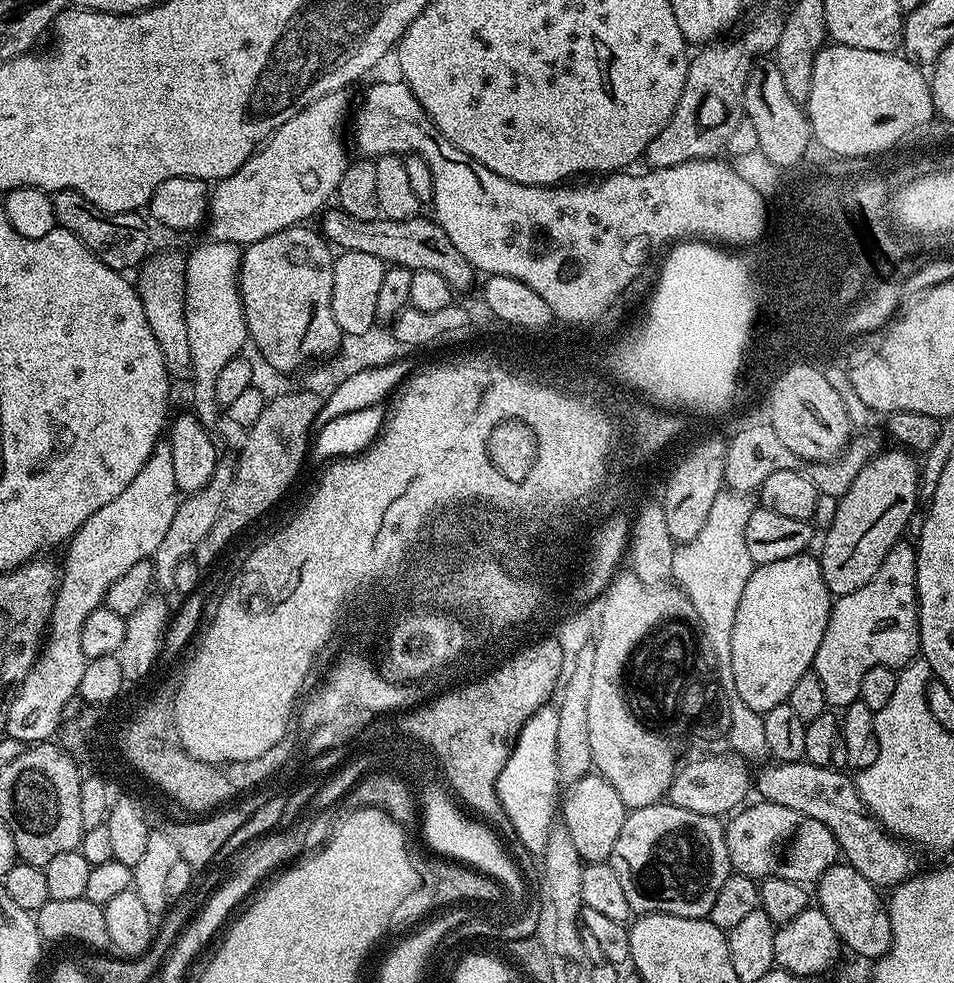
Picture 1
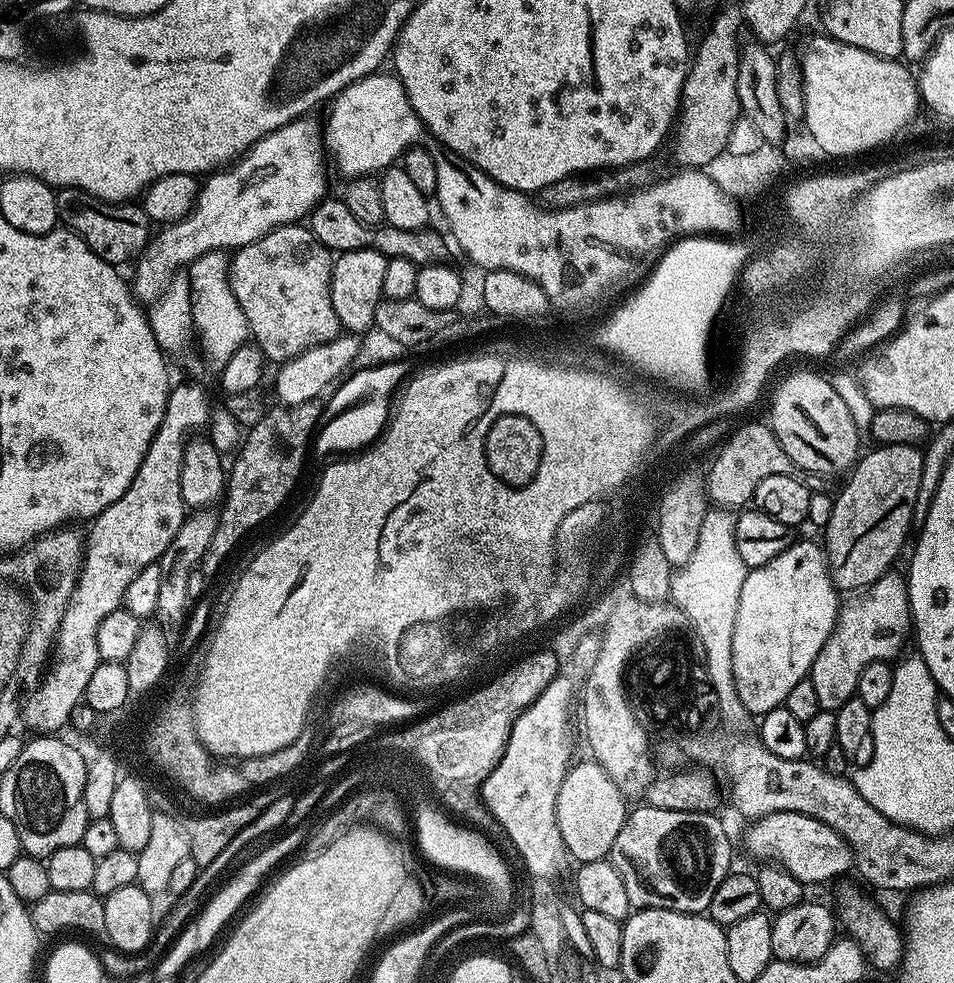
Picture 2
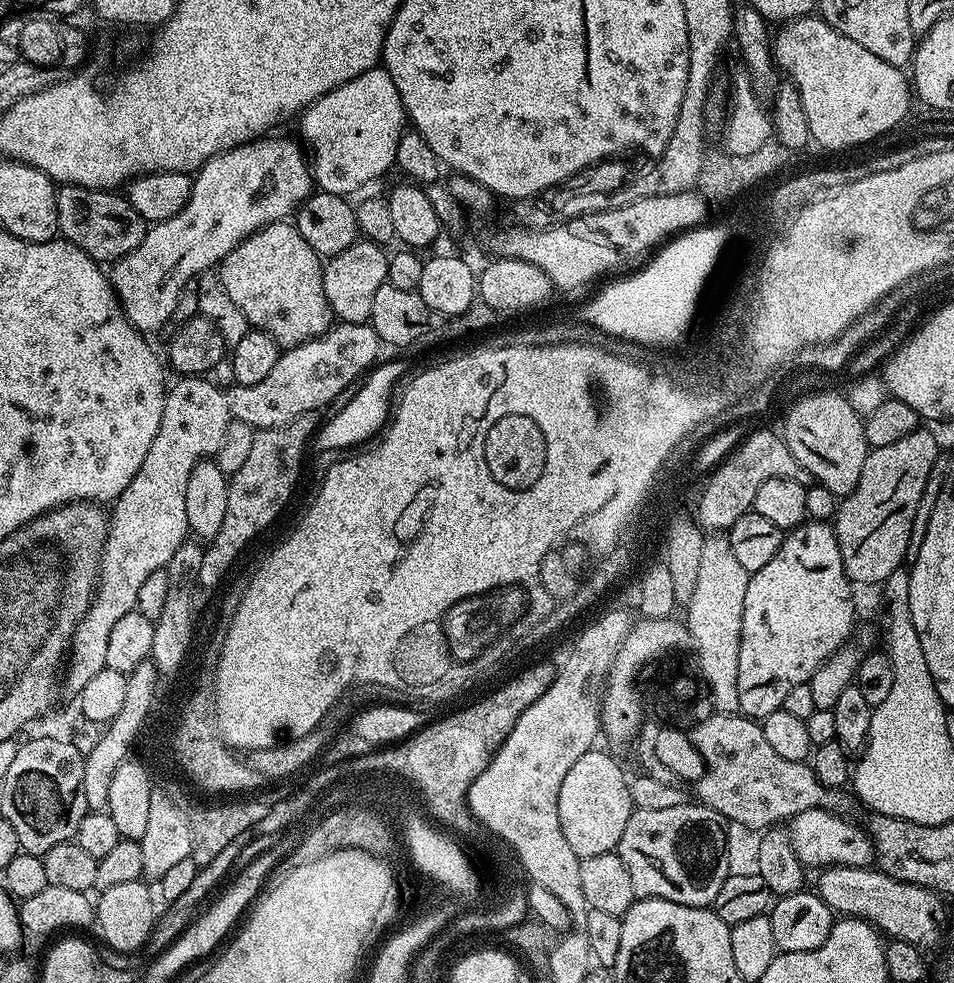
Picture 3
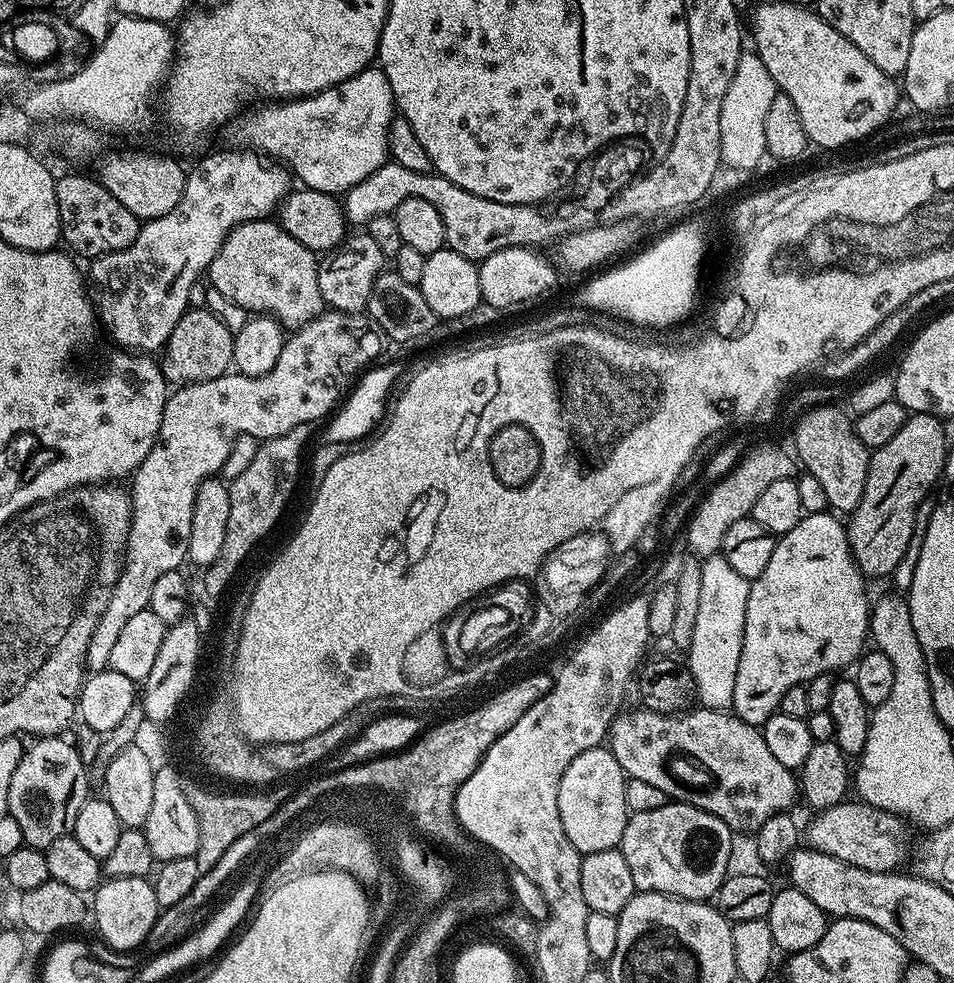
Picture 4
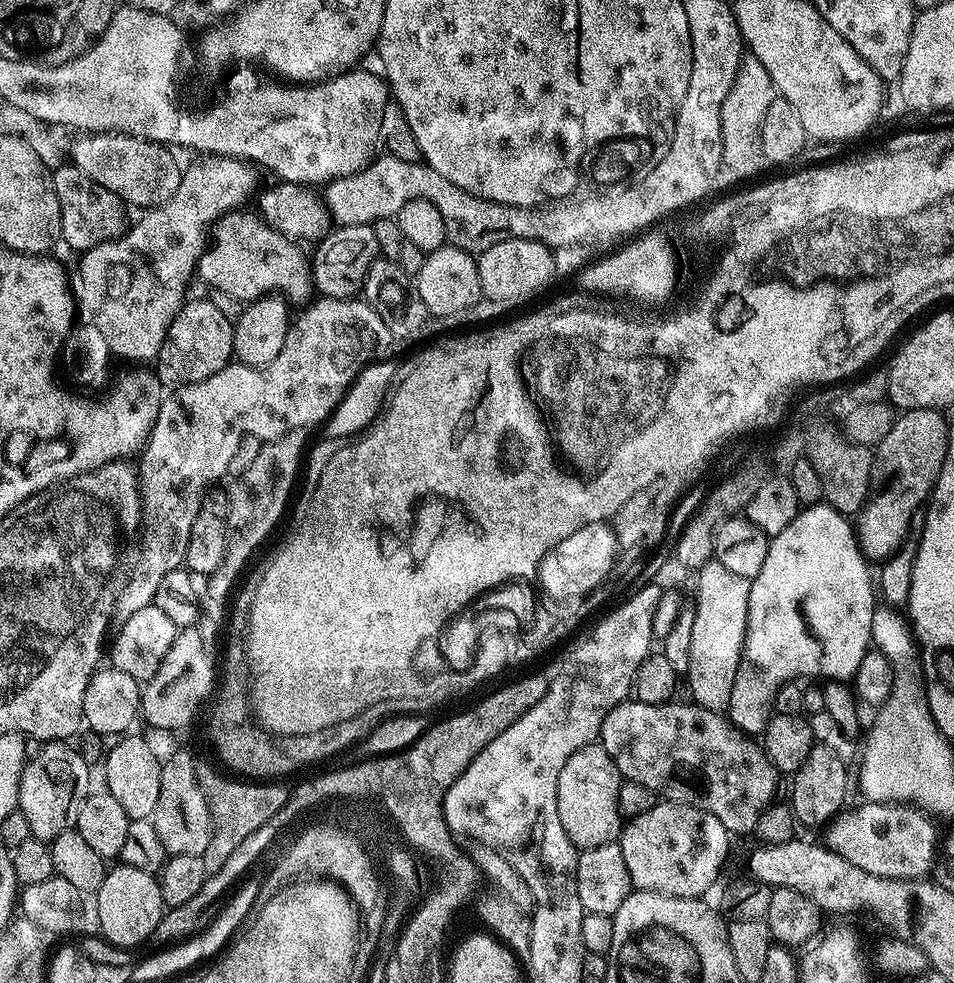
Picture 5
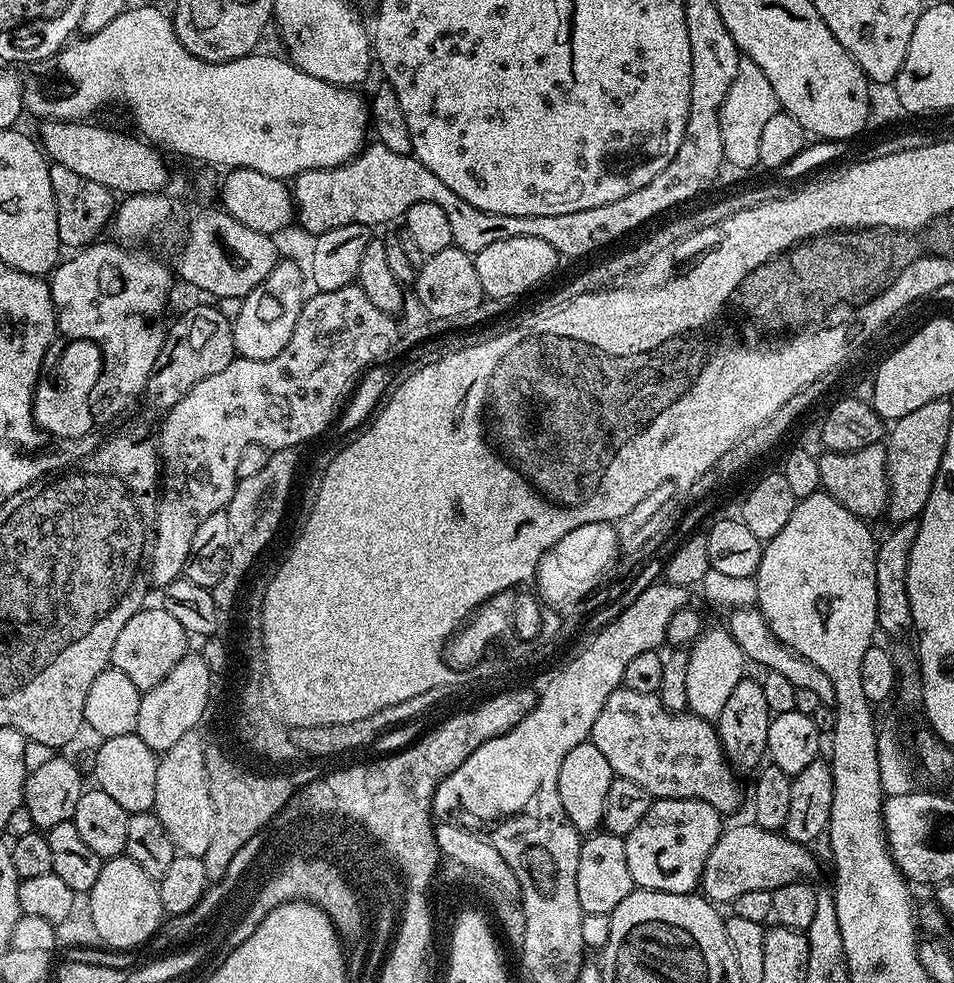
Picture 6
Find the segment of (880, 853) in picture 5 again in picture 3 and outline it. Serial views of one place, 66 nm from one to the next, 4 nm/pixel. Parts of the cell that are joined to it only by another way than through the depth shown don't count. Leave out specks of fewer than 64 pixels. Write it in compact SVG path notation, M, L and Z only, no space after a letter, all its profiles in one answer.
M825 808L802 810L802 814L792 817L787 825L794 854L798 854L805 869L823 870L833 866L867 868L873 863L872 837L863 827L848 820L847 815L827 812Z

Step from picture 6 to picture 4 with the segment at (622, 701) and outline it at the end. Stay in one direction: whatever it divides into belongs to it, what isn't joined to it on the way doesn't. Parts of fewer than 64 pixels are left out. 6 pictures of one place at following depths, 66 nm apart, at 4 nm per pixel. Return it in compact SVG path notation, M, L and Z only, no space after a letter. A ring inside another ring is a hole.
M695 706L689 712L684 710L677 710L673 712L657 712L655 710L648 710L648 712L627 712L627 710L621 711L615 718L612 719L612 725L608 728L608 734L606 737L606 746L614 754L614 758L618 758L618 766L622 766L625 777L628 780L637 780L638 782L646 782L649 786L654 786L658 790L662 790L662 794L665 798L671 798L676 802L687 802L695 806L695 808L701 808L706 810L710 814L714 814L718 818L722 818L722 822L726 822L726 826L731 828L733 833L740 834L740 832L748 832L748 834L754 834L762 826L762 822L766 822L766 818L770 818L774 814L779 812L788 812L791 809L791 804L798 800L798 776L795 771L786 766L782 766L782 762L778 762L778 758L774 758L774 754L770 754L770 749L766 747L764 741L763 731L757 725L747 724L737 718L735 714L728 710L721 710L718 708L706 708L703 706ZM677 752L680 756L689 756L692 760L697 760L706 771L712 775L712 788L708 788L705 792L695 792L690 785L684 780L679 780L674 773L668 769L668 763L672 760L672 755Z

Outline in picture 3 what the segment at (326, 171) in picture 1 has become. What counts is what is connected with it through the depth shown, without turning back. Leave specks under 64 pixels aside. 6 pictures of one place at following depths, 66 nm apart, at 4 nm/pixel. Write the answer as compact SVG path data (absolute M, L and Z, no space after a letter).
M272 138L240 144L229 152L221 152L208 159L195 173L190 198L184 209L174 218L155 221L139 246L111 265L110 279L116 298L120 301L123 319L139 332L151 334L158 331L168 319L171 321L176 313L178 298L191 285L188 283L192 279L193 283L201 274L215 269L240 240L257 232L259 228L287 221L312 195L314 181L305 149L292 140L268 139Z

